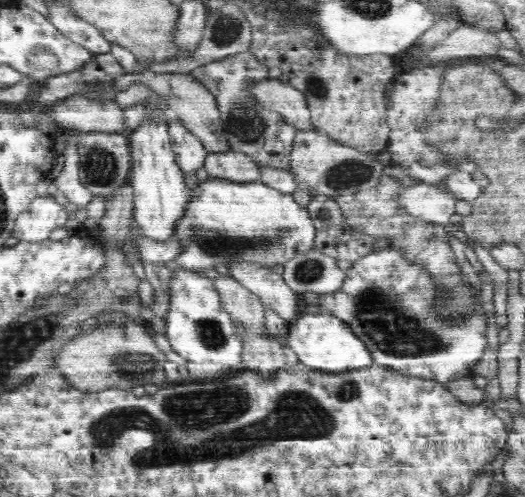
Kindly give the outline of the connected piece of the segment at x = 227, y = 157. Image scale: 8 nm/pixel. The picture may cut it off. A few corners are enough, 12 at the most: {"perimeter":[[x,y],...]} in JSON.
{"perimeter":[[232,149],[209,154],[203,168],[214,179],[261,181],[261,168]]}

